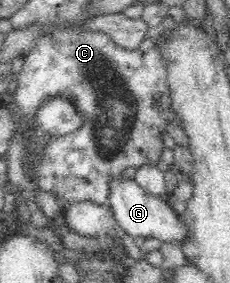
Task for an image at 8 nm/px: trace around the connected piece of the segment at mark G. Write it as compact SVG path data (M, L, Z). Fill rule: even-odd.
M121 173L112 175L112 179L108 181L107 203L119 227L134 238L138 235L156 237L161 241L174 241L174 243L180 244L180 241L184 241L184 237L188 235L188 228L186 228L182 216L174 212L163 197L148 193L136 183L135 179L124 177Z

